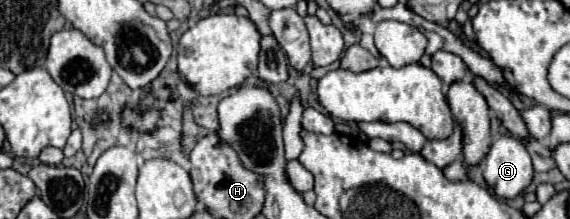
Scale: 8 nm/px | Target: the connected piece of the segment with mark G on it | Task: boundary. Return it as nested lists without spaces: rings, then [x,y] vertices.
[[[512,135],[498,137],[484,159],[484,179],[494,193],[512,199],[532,183],[532,177],[532,159],[522,141]]]

